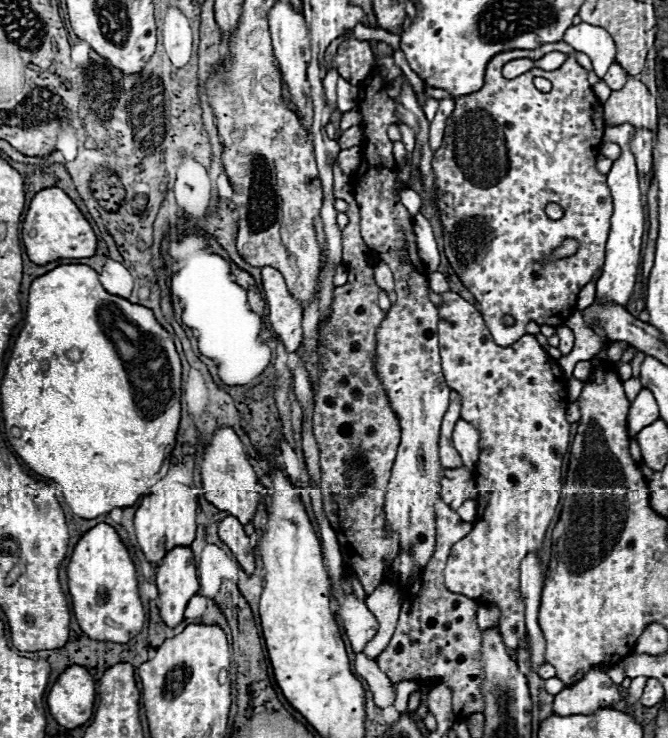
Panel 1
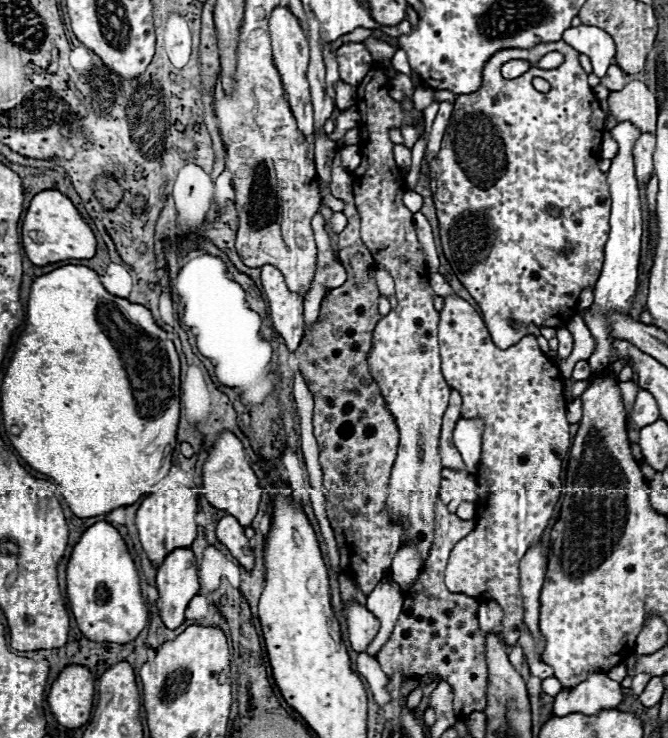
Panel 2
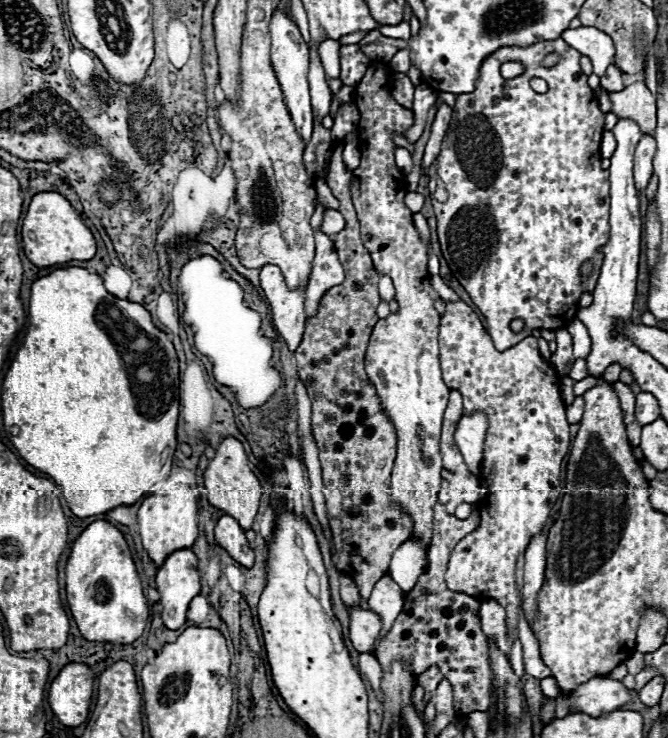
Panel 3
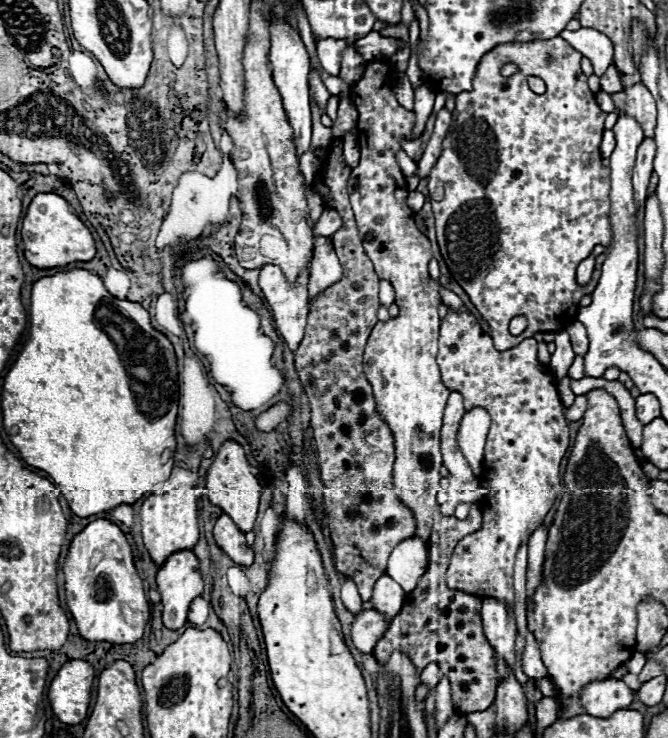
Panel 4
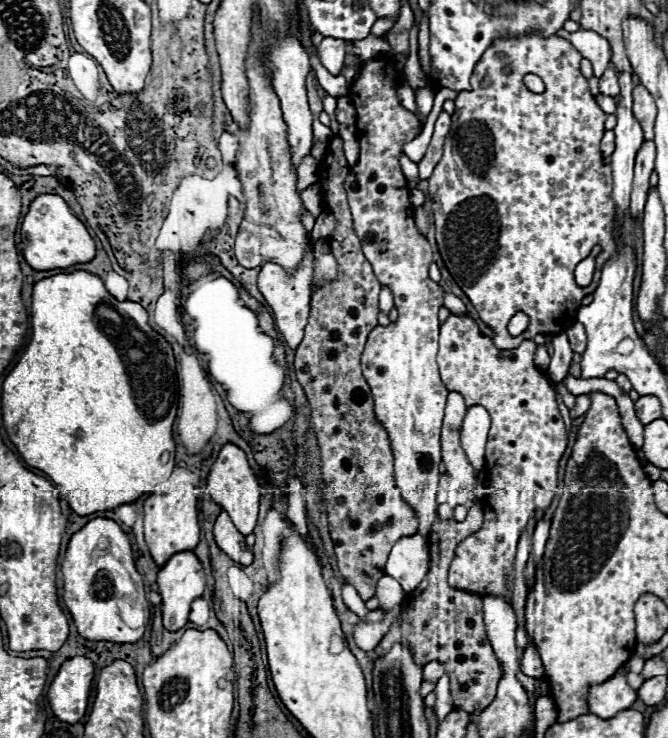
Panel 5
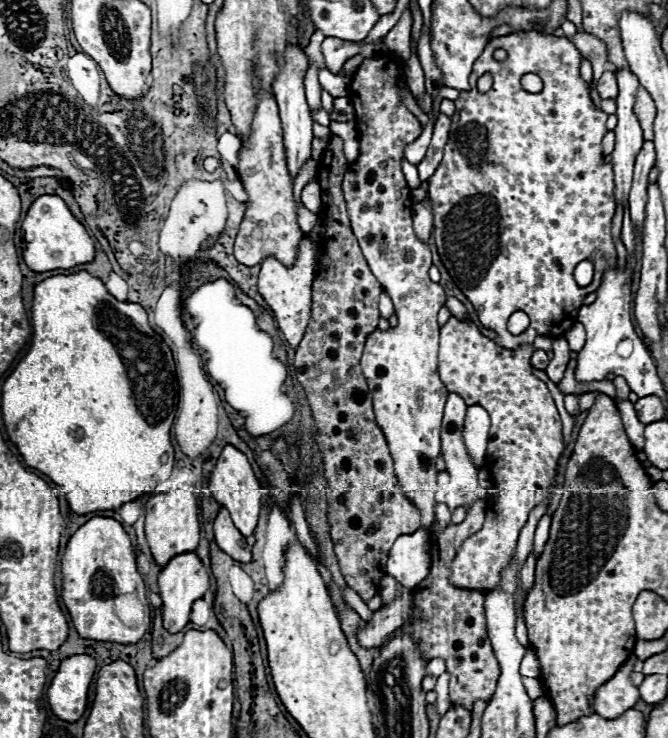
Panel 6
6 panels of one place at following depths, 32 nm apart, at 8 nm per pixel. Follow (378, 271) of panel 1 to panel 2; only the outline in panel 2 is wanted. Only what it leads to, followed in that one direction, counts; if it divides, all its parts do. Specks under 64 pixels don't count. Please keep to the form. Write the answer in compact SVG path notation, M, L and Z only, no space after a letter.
M376 270L376 280L378 280L378 288L380 288L380 294L384 298L390 298L394 294L394 282L392 282L392 276L386 272L386 270Z

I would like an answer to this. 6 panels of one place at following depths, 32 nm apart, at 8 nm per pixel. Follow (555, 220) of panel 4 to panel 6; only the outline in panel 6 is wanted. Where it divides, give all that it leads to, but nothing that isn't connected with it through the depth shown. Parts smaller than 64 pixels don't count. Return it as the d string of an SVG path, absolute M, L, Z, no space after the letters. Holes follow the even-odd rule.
M528 30L528 32L512 32L508 36L500 36L500 38L490 40L486 44L484 52L478 56L478 60L472 66L472 74L470 74L472 90L468 90L468 92L462 90L458 100L456 100L456 114L452 118L450 138L448 138L448 144L444 148L444 160L442 160L442 164L436 168L436 172L428 180L430 182L428 196L432 200L432 210L434 210L434 240L436 240L436 246L438 246L438 254L442 258L448 274L454 278L456 286L472 302L472 306L474 306L482 326L492 330L492 332L496 332L498 334L496 344L502 346L502 348L508 348L508 350L516 350L522 344L532 344L536 336L548 336L548 338L564 336L574 326L576 312L580 310L584 298L598 288L602 274L608 268L614 268L616 258L618 258L616 246L614 246L614 240L612 240L612 218L614 218L614 212L616 212L614 172L612 172L612 164L608 164L604 160L604 154L602 154L602 138L608 132L608 128L606 128L608 114L604 114L604 112L600 112L600 110L596 110L592 106L592 100L590 100L590 94L588 94L588 84L580 78L580 70L578 68L580 68L580 54L578 54L576 46L568 38L560 38L560 36ZM496 48L504 48L508 52L508 58L504 62L496 62L492 58ZM526 72L538 74L542 78L542 82L544 82L542 92L530 94L530 92L526 92L520 86L520 78ZM482 74L492 74L494 76L494 86L486 94L480 94L476 90L476 80ZM602 254L606 254L608 260L604 260ZM582 260L590 260L594 264L594 280L588 286L578 286L574 282L574 268ZM516 310L524 310L530 316L530 326L522 334L518 334L518 336L510 334L508 328L506 328L506 322L508 322L510 314L516 312Z

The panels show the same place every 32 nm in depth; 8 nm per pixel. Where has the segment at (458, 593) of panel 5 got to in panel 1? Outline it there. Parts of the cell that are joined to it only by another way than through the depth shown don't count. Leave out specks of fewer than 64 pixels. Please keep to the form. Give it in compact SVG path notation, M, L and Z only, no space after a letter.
M440 498L436 502L436 546L430 562L410 586L400 620L392 634L388 646L376 658L380 670L388 674L390 680L426 680L436 678L448 684L452 690L452 708L458 720L466 720L474 712L484 710L482 698L482 632L476 624L478 602L466 598L464 594L454 594L444 586L444 566L452 546L462 540L474 528L472 522L460 520L460 516L450 510Z

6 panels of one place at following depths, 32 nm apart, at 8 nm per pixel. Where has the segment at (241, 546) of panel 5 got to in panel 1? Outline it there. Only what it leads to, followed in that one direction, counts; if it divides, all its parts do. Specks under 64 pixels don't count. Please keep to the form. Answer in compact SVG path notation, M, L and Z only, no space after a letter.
M226 516L218 526L220 540L230 548L238 564L246 570L246 574L254 572L254 550L248 544L248 536L244 534L242 524L234 516Z

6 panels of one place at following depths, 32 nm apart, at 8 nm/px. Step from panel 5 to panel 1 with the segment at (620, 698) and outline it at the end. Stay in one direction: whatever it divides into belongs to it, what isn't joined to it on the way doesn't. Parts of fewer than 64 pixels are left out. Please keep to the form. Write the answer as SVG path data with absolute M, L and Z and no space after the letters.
M592 668L578 684L556 694L554 714L592 714L598 708L612 708L620 698L618 684L608 678L606 668Z

